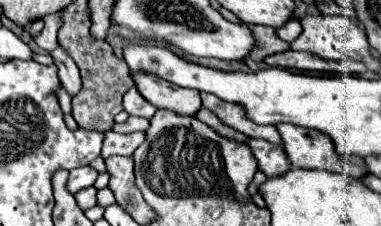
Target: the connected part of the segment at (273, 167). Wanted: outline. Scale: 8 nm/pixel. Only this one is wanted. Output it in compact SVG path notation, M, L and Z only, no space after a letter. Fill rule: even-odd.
M250 139L248 147L252 147L252 151L254 151L260 171L264 171L268 177L278 177L278 175L284 175L286 171L290 171L292 165L282 147L276 147L276 145L272 145L268 141L260 141L260 139Z

